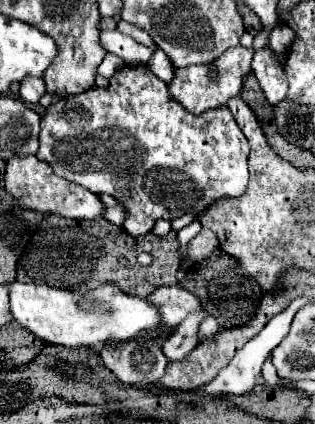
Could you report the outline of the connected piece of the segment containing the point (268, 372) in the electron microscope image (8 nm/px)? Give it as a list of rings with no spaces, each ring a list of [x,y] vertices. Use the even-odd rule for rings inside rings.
[[[267,360],[267,362],[263,364],[263,384],[265,384],[265,386],[273,386],[273,388],[275,388],[275,386],[277,386],[277,388],[283,386],[283,380],[277,376],[271,360]]]

